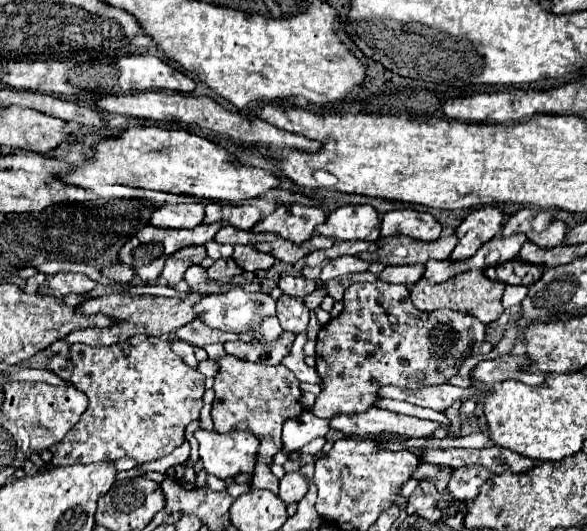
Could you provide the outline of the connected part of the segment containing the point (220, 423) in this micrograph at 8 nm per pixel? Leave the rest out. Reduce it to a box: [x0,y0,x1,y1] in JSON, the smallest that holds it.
[211,355,303,495]

